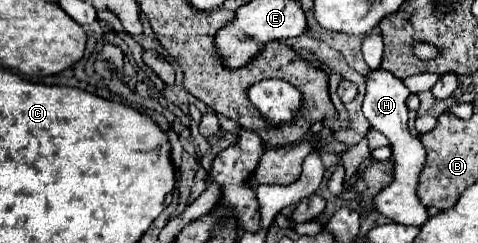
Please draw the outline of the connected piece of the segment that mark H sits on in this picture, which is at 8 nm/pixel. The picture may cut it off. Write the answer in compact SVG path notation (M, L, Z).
M385 69L369 71L365 83L367 83L367 93L363 99L363 113L369 119L371 127L381 131L391 141L391 151L393 151L391 161L395 161L393 181L387 187L383 187L377 195L373 195L373 209L383 217L391 219L393 223L421 227L429 215L427 209L423 209L423 203L419 203L417 199L417 183L419 183L419 171L423 171L423 163L427 159L427 151L423 143L417 137L413 137L407 129L407 115L409 115L407 97L411 95L411 91L403 85L403 81L399 81Z

